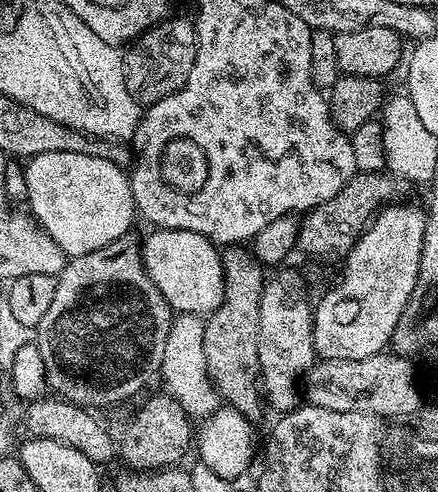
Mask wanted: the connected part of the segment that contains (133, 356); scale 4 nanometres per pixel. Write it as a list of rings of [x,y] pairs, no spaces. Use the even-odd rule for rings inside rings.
[[[129,234],[118,238],[114,242],[110,242],[110,246],[102,246],[102,250],[94,250],[90,254],[71,257],[65,263],[59,276],[56,277],[54,298],[50,301],[50,306],[46,310],[42,322],[37,324],[34,329],[34,343],[38,350],[41,351],[42,363],[45,366],[45,380],[49,389],[59,399],[68,400],[71,404],[77,404],[89,410],[108,408],[111,404],[120,404],[123,400],[128,400],[131,396],[138,395],[147,386],[148,379],[151,376],[155,377],[159,373],[160,363],[166,350],[166,338],[172,329],[172,321],[174,319],[172,308],[166,302],[166,298],[162,298],[158,286],[154,286],[154,282],[150,282],[150,278],[144,269],[144,253],[141,241],[139,239],[135,240],[134,237],[135,235]]]

